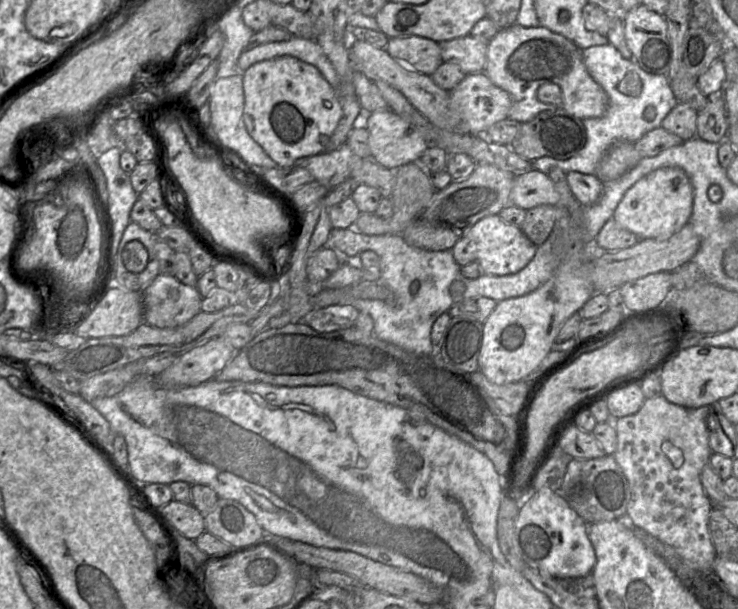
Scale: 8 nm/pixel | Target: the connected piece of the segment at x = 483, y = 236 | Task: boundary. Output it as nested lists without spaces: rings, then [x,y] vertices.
[[[499,214],[486,216],[477,221],[451,248],[460,266],[477,263],[484,274],[508,275],[519,272],[534,257],[537,246],[522,232],[520,227],[506,223]]]

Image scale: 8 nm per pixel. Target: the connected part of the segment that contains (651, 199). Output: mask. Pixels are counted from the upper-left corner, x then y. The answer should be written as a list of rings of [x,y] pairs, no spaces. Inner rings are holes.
[[[677,167],[656,169],[634,183],[623,195],[613,219],[640,239],[665,239],[688,223],[693,209],[693,186]]]

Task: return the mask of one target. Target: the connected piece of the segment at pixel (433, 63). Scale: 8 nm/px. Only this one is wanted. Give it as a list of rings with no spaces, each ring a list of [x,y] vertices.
[[[420,36],[388,38],[385,49],[404,68],[428,76],[443,63],[439,43]]]

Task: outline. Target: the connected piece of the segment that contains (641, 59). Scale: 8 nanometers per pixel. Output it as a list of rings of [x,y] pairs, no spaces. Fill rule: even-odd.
[[[639,4],[622,20],[632,59],[647,73],[668,75],[672,49],[665,17]]]

